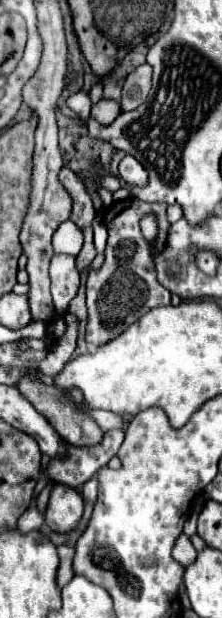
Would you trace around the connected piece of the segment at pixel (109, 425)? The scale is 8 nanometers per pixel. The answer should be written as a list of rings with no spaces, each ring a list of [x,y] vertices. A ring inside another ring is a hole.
[[[87,409],[85,411],[103,431],[109,431],[109,429],[117,429],[117,427],[121,427],[121,429],[125,429],[125,425],[123,425],[123,421],[119,421],[119,417],[115,415],[115,413],[111,413],[111,411],[101,411],[101,409]]]

